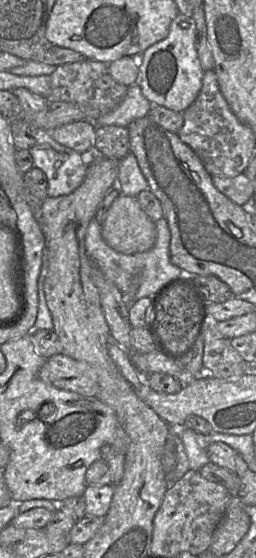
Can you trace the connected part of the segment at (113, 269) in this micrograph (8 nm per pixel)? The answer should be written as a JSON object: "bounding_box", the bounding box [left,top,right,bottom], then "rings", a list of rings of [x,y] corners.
{"bounding_box":[85,217,194,301],"rings":[[[95,217],[90,220],[85,235],[85,251],[90,263],[97,266],[108,279],[110,279],[123,295],[130,290],[130,284],[134,277],[141,276],[141,285],[136,291],[136,297],[150,298],[154,301],[159,296],[159,291],[169,282],[175,279],[192,280],[194,274],[183,270],[172,264],[170,260],[170,240],[171,234],[164,218],[155,222],[156,224],[156,241],[147,251],[136,254],[123,254],[111,248],[101,235],[101,225]]]}

